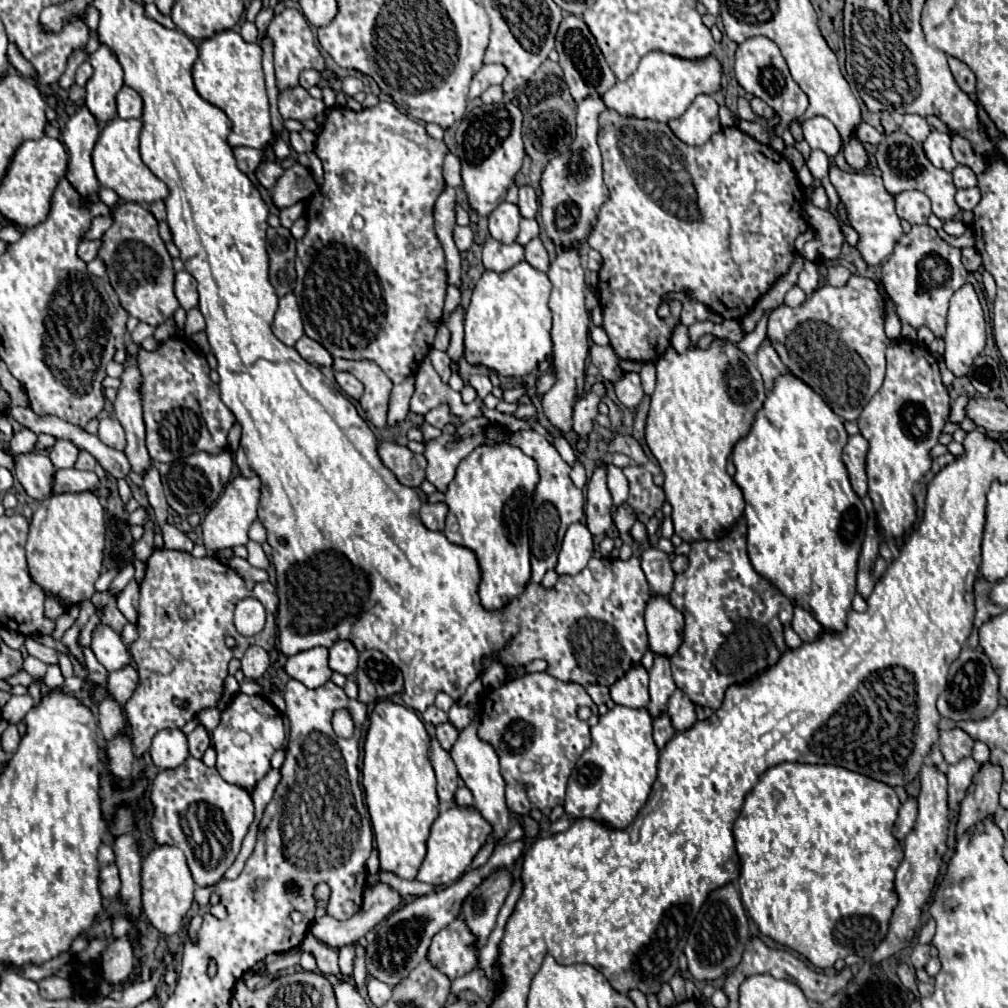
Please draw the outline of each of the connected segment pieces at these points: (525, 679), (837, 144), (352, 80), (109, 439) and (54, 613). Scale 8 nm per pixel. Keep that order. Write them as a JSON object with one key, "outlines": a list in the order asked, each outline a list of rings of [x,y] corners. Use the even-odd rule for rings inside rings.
{"outlines":[[[[526,673],[522,677],[516,677],[504,685],[500,685],[498,689],[492,689],[490,693],[486,693],[480,699],[478,735],[482,741],[492,745],[496,755],[500,757],[500,771],[506,781],[506,805],[508,805],[510,813],[518,815],[520,809],[524,809],[524,811],[540,809],[544,815],[550,815],[550,811],[556,805],[564,803],[570,771],[576,765],[576,761],[580,759],[580,755],[584,753],[584,749],[590,745],[590,723],[580,721],[576,715],[578,707],[582,707],[582,705],[590,707],[592,715],[599,715],[598,706],[596,703],[592,703],[590,695],[586,693],[586,689],[580,683],[572,683],[572,681],[564,683],[548,673]],[[524,759],[538,763],[540,769],[536,769],[532,773],[522,773],[518,765]]],[[[826,117],[806,119],[802,123],[802,133],[812,149],[822,149],[830,159],[834,159],[844,147],[840,133],[836,131],[834,123],[830,123]]],[[[344,77],[342,79],[342,91],[346,95],[356,95],[362,89],[364,89],[364,83],[360,79],[356,79],[356,77]]],[[[112,417],[100,419],[98,437],[100,437],[100,441],[102,441],[102,443],[106,443],[108,447],[114,447],[114,449],[118,449],[118,451],[124,451],[126,435],[124,435],[122,425],[120,425],[116,419],[112,419]]],[[[50,595],[50,597],[46,597],[46,607],[44,607],[46,617],[50,617],[50,619],[58,619],[64,611],[66,611],[66,607],[64,607],[60,595]]]]}

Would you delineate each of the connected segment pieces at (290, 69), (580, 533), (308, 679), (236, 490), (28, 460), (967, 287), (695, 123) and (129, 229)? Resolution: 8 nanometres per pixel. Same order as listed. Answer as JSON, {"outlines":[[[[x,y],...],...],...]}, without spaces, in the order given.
{"outlines":[[[[282,9],[282,13],[274,15],[268,25],[268,37],[274,45],[274,69],[276,69],[276,83],[278,89],[288,89],[298,85],[298,75],[302,69],[324,69],[324,57],[314,45],[314,35],[310,31],[308,21],[296,9]]],[[[572,523],[564,535],[560,553],[558,553],[558,575],[576,575],[590,561],[592,549],[592,533],[582,523]]],[[[314,647],[302,653],[288,657],[284,671],[288,677],[304,683],[308,689],[316,689],[330,681],[330,667],[328,667],[328,649]]],[[[236,477],[232,479],[216,505],[210,509],[206,519],[202,521],[202,543],[206,547],[208,557],[216,557],[216,551],[230,549],[236,545],[248,543],[248,529],[256,521],[256,507],[260,499],[260,479],[258,477]]],[[[24,453],[24,455],[12,455],[14,457],[14,473],[26,493],[32,499],[44,499],[50,497],[52,489],[52,477],[54,477],[54,465],[44,453]]],[[[964,283],[964,287],[960,287],[952,295],[952,299],[950,299],[950,309],[948,309],[948,317],[946,317],[944,343],[946,343],[944,361],[946,361],[948,369],[956,377],[966,375],[966,371],[972,365],[974,357],[980,355],[980,351],[986,345],[986,321],[984,321],[982,305],[980,305],[980,299],[978,299],[978,295],[976,295],[976,291],[974,291],[974,287],[970,283]]],[[[700,95],[684,115],[668,121],[674,135],[688,145],[702,145],[716,133],[718,127],[718,103],[710,95]]],[[[120,203],[112,211],[112,227],[102,235],[100,257],[108,267],[110,285],[122,307],[136,319],[160,325],[180,307],[174,295],[174,267],[164,241],[158,235],[158,223],[150,211],[138,203]]]]}

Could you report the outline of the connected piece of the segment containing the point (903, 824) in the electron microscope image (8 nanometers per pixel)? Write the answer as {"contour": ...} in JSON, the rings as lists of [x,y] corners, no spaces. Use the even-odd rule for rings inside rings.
{"contour":[[[908,797],[898,811],[898,819],[896,819],[896,827],[894,827],[894,837],[898,841],[904,841],[904,837],[908,835],[908,831],[914,827],[916,823],[916,797]]]}

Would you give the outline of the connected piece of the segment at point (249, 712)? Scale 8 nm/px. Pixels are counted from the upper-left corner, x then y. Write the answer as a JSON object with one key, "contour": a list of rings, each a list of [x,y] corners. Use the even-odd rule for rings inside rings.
{"contour":[[[238,693],[232,703],[222,711],[220,725],[212,731],[212,745],[218,753],[216,769],[224,781],[234,783],[244,789],[252,789],[268,771],[270,771],[270,757],[276,749],[282,747],[286,737],[284,723],[280,713],[274,705],[270,705],[262,695],[244,695]],[[244,731],[248,735],[246,743],[236,743],[236,733]]]}

